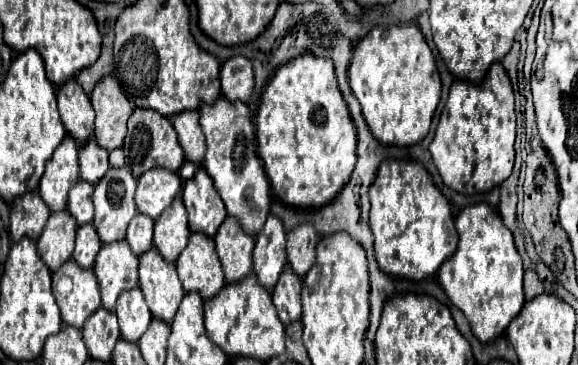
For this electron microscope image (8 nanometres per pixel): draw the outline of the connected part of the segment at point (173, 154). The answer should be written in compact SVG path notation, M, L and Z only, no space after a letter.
M134 109L132 117L128 119L128 135L124 139L124 157L126 165L132 169L134 177L140 177L152 167L164 167L170 171L178 171L184 163L184 151L176 139L176 131L168 117L160 117L150 109Z

